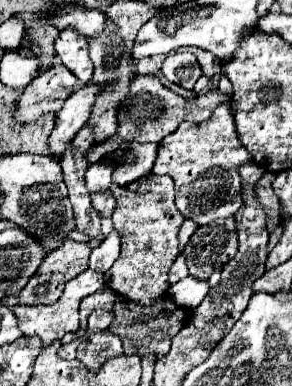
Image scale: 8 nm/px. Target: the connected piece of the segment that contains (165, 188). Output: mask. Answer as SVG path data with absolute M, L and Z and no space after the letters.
M143 176L127 186L111 186L117 200L113 226L121 236L121 256L105 272L105 286L141 306L153 306L169 288L167 274L179 254L177 232L185 220L175 208L175 190L169 176Z

